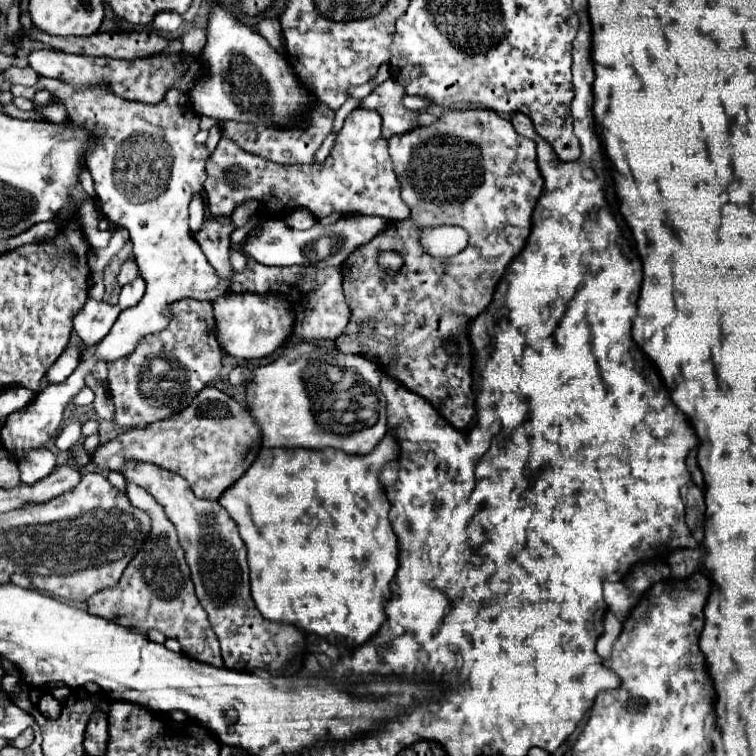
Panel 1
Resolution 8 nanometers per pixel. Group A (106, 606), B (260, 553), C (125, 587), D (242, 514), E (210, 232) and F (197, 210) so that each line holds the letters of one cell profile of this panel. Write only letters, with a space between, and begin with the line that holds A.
A C
B D
E
F

